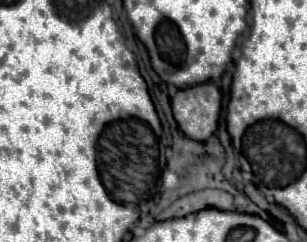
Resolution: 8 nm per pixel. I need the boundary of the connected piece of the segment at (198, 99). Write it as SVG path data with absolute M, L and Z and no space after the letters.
M198 83L178 89L172 99L172 111L180 129L196 141L206 141L218 129L222 93L212 83Z

